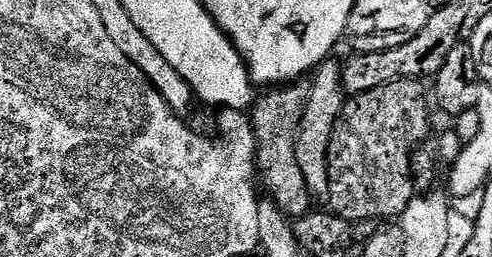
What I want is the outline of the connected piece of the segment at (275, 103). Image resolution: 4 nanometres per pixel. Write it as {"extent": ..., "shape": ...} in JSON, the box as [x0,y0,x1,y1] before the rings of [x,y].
{"extent":[250,82,314,218],"shape":[[[292,82],[287,86],[276,86],[264,97],[255,101],[250,112],[252,129],[256,134],[256,162],[262,184],[268,187],[270,198],[276,203],[285,216],[299,218],[313,211],[314,201],[302,174],[302,166],[298,166],[296,157],[296,136],[300,133],[300,119],[304,117],[306,102],[313,89],[304,82]]]}

